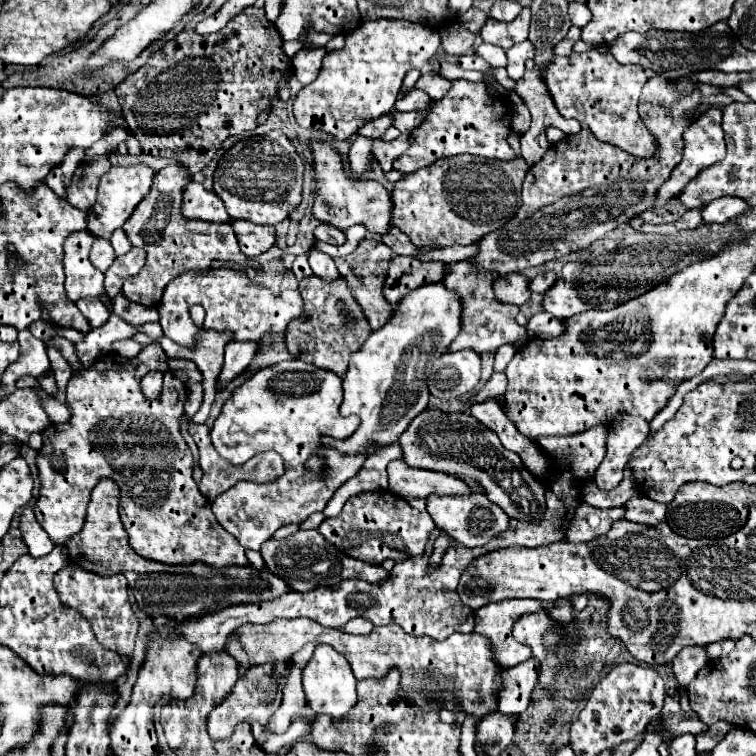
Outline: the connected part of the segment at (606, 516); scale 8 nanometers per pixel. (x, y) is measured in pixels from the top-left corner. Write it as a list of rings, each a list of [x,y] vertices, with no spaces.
[[[579,503],[571,519],[571,525],[565,531],[565,539],[569,543],[589,543],[589,539],[607,535],[613,521],[623,519],[623,515],[625,515],[625,507],[597,509],[587,503]]]

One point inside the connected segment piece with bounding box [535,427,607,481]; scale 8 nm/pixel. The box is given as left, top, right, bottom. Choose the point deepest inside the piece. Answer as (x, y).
(583, 453)

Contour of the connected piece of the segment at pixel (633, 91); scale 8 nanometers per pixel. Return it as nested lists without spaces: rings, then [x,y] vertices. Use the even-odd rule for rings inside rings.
[[[571,53],[569,57],[553,57],[543,69],[543,83],[549,89],[557,111],[567,119],[577,119],[589,127],[599,141],[617,145],[641,159],[655,153],[655,139],[643,127],[637,103],[647,75],[641,65],[621,65],[613,55]]]

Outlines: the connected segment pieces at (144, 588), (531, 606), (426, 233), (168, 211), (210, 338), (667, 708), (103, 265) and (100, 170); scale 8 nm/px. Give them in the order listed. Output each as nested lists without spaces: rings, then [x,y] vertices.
[[[101,479],[91,491],[91,503],[87,509],[87,521],[81,533],[73,535],[67,543],[69,561],[85,571],[93,571],[99,575],[115,575],[123,573],[133,589],[139,609],[147,615],[163,615],[173,617],[175,621],[183,621],[193,615],[203,615],[205,611],[215,613],[219,607],[251,603],[251,601],[269,601],[289,591],[287,583],[277,575],[271,575],[267,567],[261,571],[253,565],[247,567],[227,567],[207,573],[207,563],[185,563],[185,565],[169,565],[151,559],[143,559],[135,551],[131,551],[127,531],[119,519],[119,487],[113,479]]]
[[[505,599],[499,603],[489,603],[475,611],[475,633],[483,635],[495,651],[495,661],[499,667],[509,669],[531,657],[531,649],[513,641],[511,627],[515,619],[523,613],[537,611],[539,607],[551,609],[553,603],[539,603],[531,599]]]
[[[455,155],[451,159],[437,161],[429,167],[417,169],[405,175],[393,189],[393,223],[405,231],[413,245],[469,245],[469,239],[481,239],[483,235],[497,231],[509,219],[515,217],[521,203],[521,183],[529,165],[517,157],[509,163],[489,161],[491,165],[477,167],[475,155]]]
[[[167,165],[155,173],[151,191],[143,197],[143,201],[135,207],[131,217],[125,221],[123,231],[129,235],[135,247],[143,247],[147,251],[145,269],[127,279],[123,285],[123,293],[143,305],[157,305],[165,285],[181,275],[183,271],[199,271],[211,267],[213,261],[229,261],[241,267],[257,267],[255,261],[249,261],[235,239],[235,233],[229,223],[209,223],[209,221],[187,221],[181,215],[181,191],[189,183],[187,169],[181,165]]]
[[[207,331],[199,337],[199,343],[195,349],[189,349],[187,347],[181,347],[179,343],[167,339],[167,337],[161,337],[159,339],[161,347],[165,349],[167,357],[175,359],[179,357],[185,357],[185,359],[191,359],[197,363],[201,375],[203,375],[203,389],[205,389],[205,397],[203,397],[203,405],[199,407],[199,411],[191,417],[193,423],[205,423],[205,419],[209,417],[209,409],[211,409],[211,403],[217,395],[217,389],[215,389],[215,381],[217,381],[217,375],[223,367],[223,347],[227,345],[227,337],[225,333],[219,335],[215,331]]]
[[[671,695],[665,697],[663,721],[665,721],[665,727],[667,727],[667,737],[669,737],[671,733],[673,733],[673,735],[679,735],[679,733],[699,735],[701,731],[707,729],[707,725],[701,723],[695,713],[691,713],[691,715],[687,717],[687,715],[681,711],[681,707],[679,707],[677,697],[671,697]]]
[[[95,237],[93,249],[91,249],[91,261],[95,261],[97,269],[103,273],[109,269],[109,265],[115,261],[115,251],[113,251],[109,239]]]
[[[97,155],[91,163],[81,163],[75,169],[71,185],[67,187],[67,201],[83,211],[89,211],[97,197],[97,185],[103,173],[111,169],[107,155]]]

